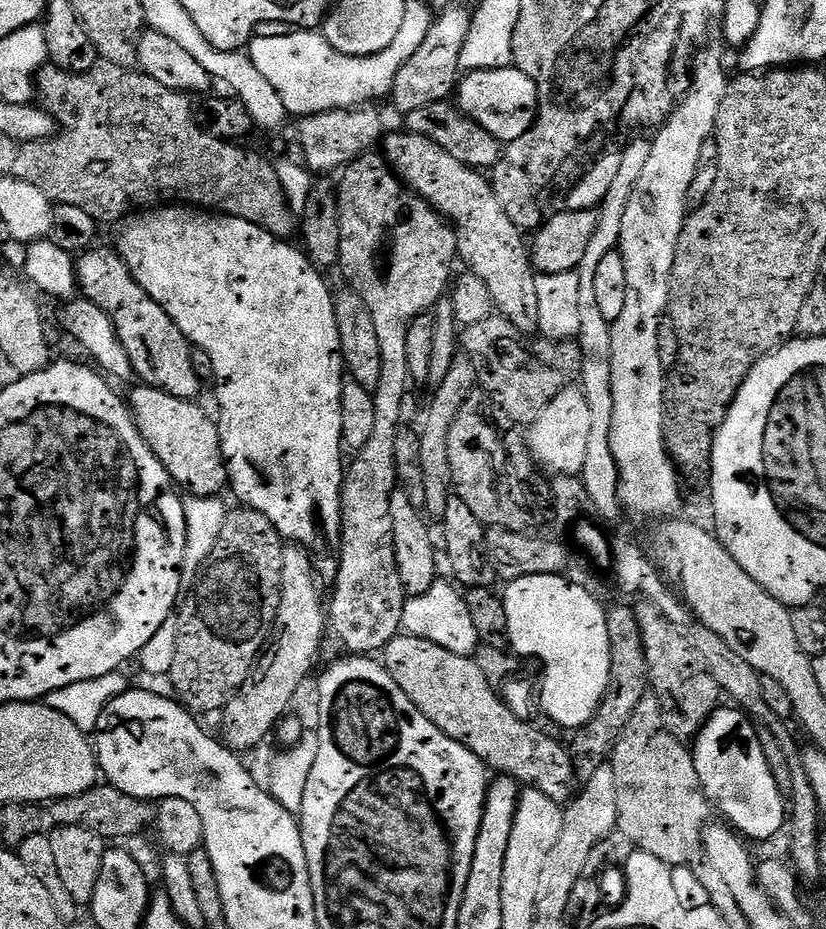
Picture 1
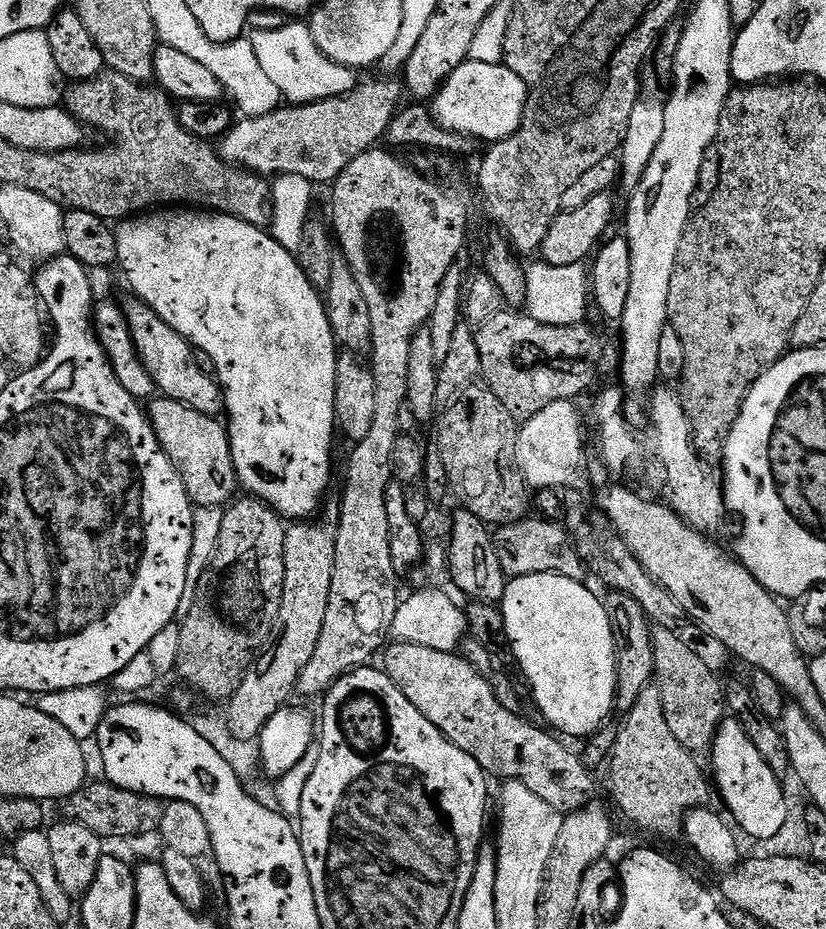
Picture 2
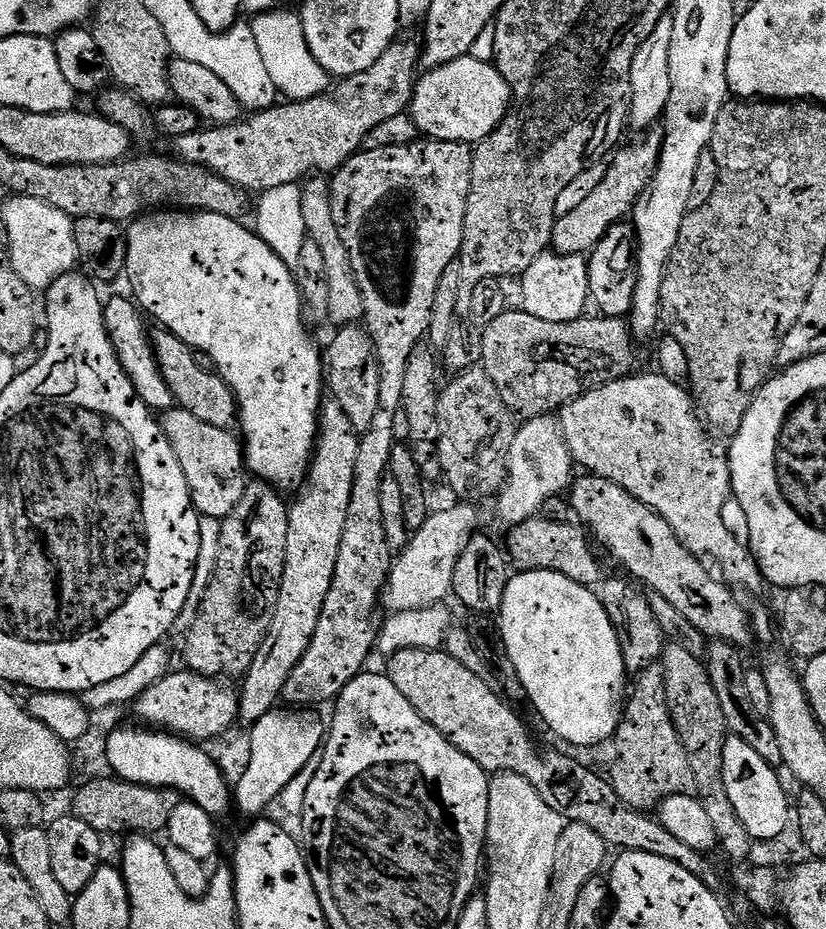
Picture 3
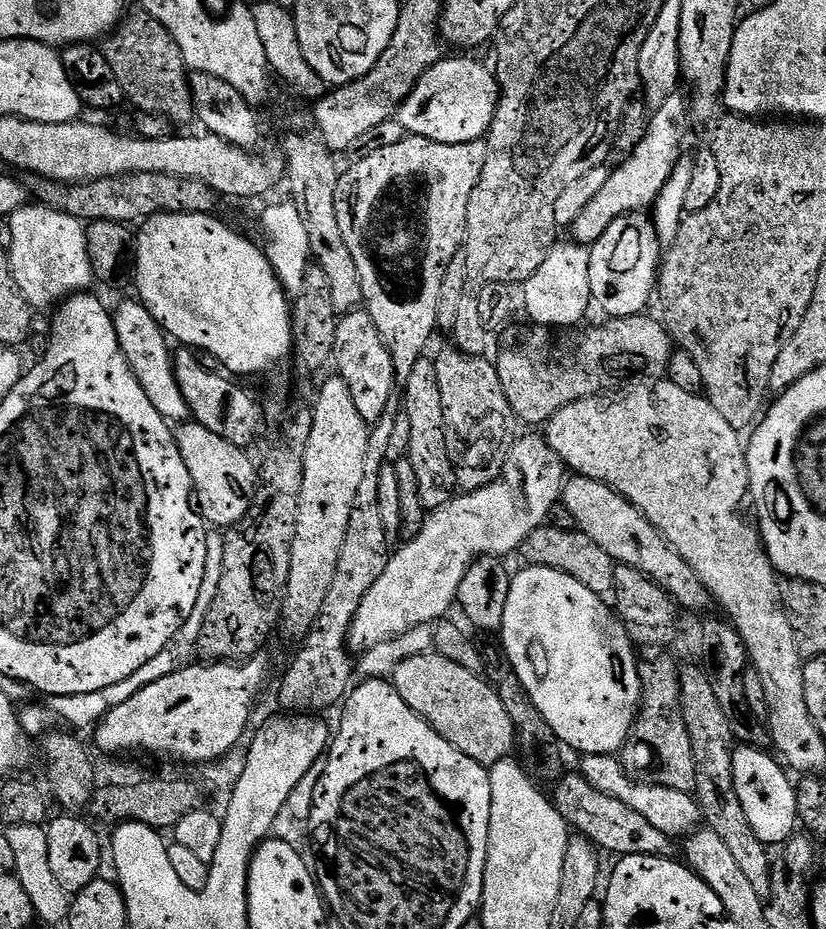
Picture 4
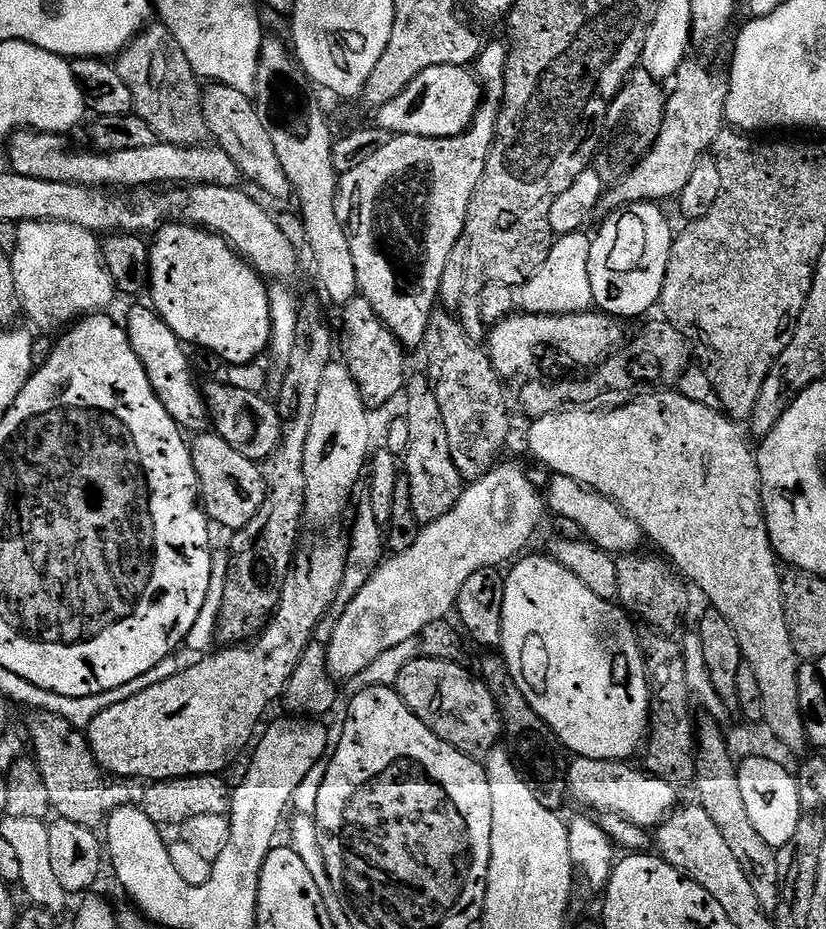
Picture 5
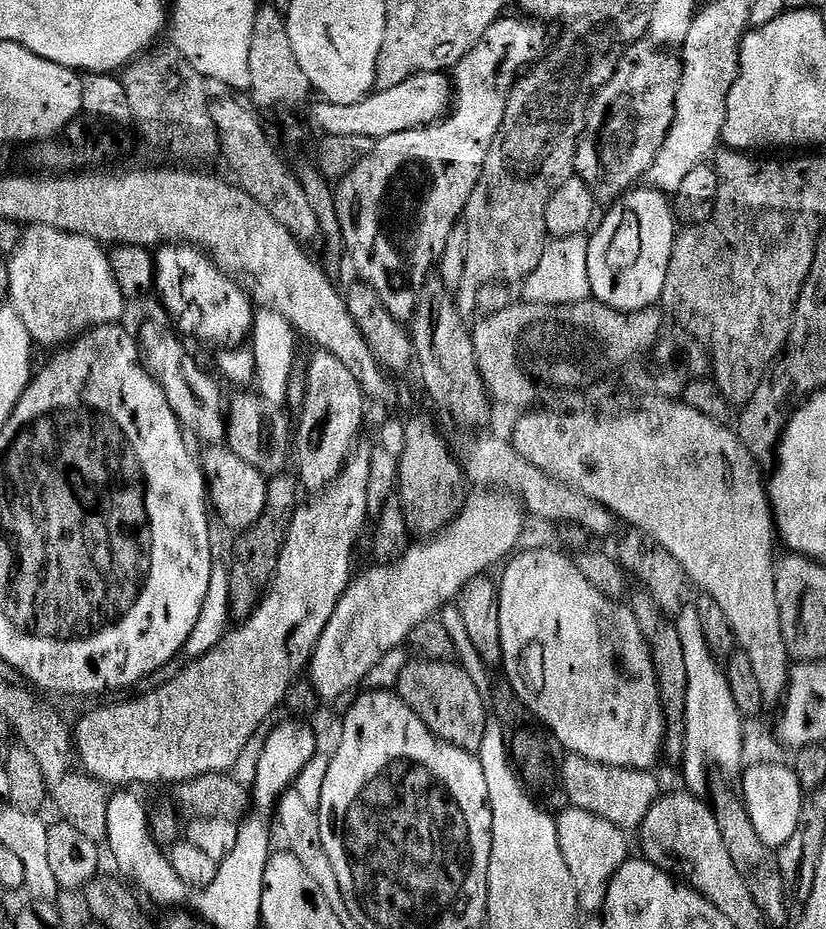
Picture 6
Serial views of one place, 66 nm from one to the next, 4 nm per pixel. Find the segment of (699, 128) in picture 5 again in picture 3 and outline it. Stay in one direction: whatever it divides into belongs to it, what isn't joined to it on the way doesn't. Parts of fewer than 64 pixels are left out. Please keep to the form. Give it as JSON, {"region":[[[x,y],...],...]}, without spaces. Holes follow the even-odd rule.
{"region":[[[649,131],[643,138],[645,140],[642,144],[636,144],[633,148],[621,147],[611,157],[606,167],[606,178],[602,178],[594,194],[589,194],[572,213],[557,216],[551,251],[559,252],[561,256],[584,256],[591,253],[598,242],[602,242],[604,235],[631,213],[638,198],[654,178],[656,167],[660,164],[660,148],[664,145],[664,137],[659,131]]]}

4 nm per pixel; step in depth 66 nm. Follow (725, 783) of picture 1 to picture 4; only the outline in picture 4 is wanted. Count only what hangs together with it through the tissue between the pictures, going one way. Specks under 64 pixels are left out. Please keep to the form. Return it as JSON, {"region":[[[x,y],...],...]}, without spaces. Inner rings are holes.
{"region":[[[737,747],[732,754],[732,777],[738,802],[742,802],[742,810],[746,810],[750,826],[754,826],[754,834],[758,834],[758,838],[766,846],[780,846],[798,828],[796,790],[786,782],[785,765],[775,755],[772,757],[767,754],[767,751],[759,748]]]}

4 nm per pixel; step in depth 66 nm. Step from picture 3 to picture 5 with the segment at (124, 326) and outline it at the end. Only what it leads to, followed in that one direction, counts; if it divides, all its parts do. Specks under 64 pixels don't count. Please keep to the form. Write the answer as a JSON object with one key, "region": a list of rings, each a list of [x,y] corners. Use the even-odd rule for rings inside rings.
{"region":[[[145,306],[129,310],[126,331],[134,354],[138,354],[138,362],[142,362],[146,370],[146,378],[150,378],[150,386],[154,386],[154,394],[158,394],[158,402],[166,406],[166,414],[170,414],[170,418],[174,418],[174,422],[185,433],[203,434],[209,431],[208,403],[204,401],[201,385],[196,385],[198,376],[193,371],[189,353],[174,330],[166,326],[155,308]]]}

